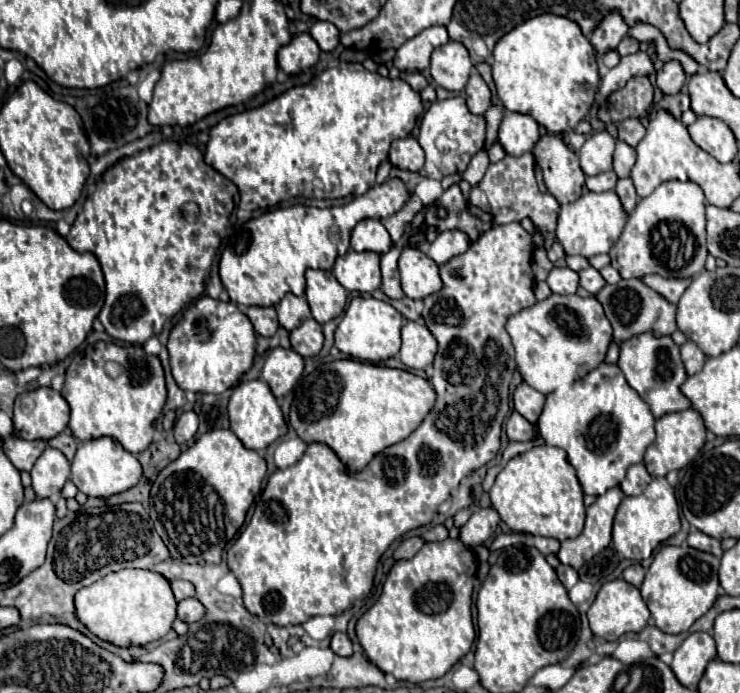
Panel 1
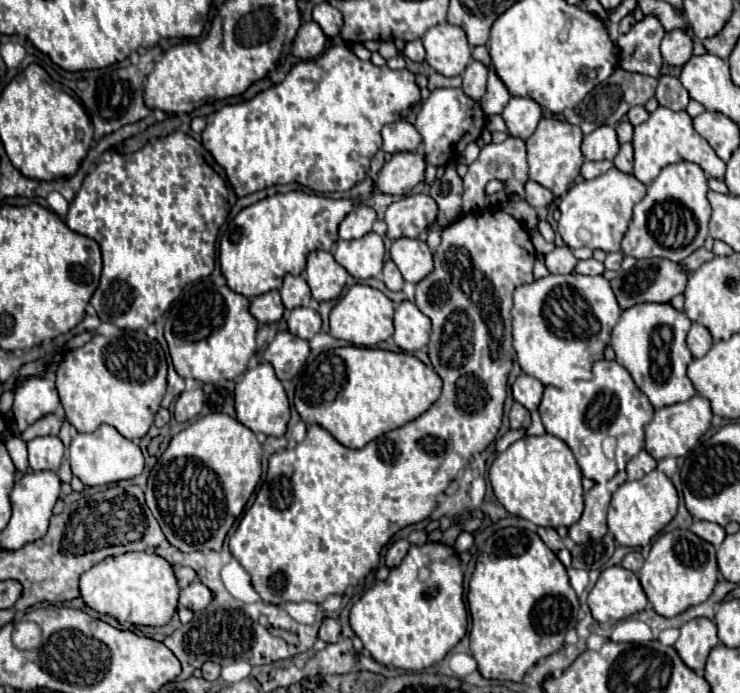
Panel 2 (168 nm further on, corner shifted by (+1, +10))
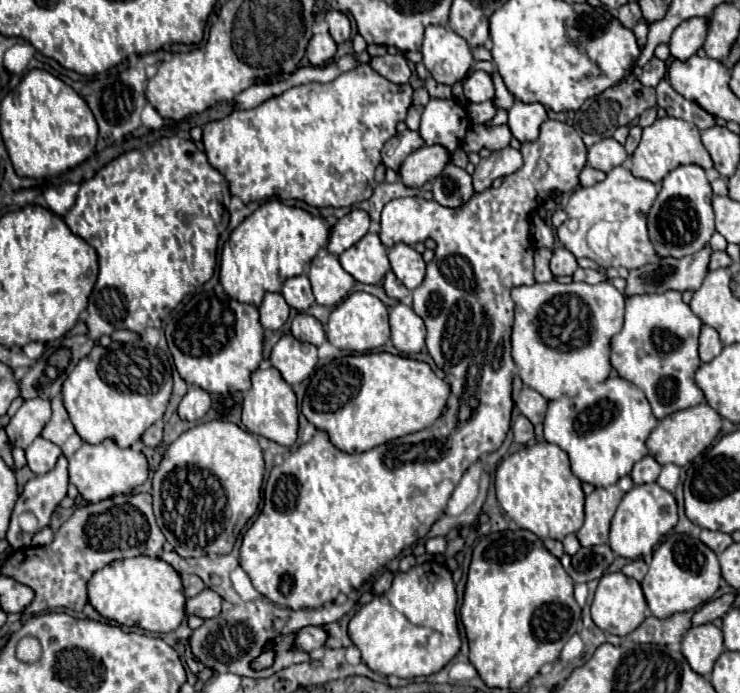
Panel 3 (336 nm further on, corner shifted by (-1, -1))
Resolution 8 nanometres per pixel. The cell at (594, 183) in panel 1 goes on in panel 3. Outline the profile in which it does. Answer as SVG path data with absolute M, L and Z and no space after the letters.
M586 166L586 168L582 170L582 174L580 174L580 186L594 186L596 182L602 182L604 178L606 178L604 172Z

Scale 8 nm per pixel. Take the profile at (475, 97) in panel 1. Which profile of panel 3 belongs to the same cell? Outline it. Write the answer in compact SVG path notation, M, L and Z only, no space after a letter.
M482 70L472 72L470 78L464 84L464 94L474 104L492 100L494 98L494 84L492 84L490 74L488 72L482 72Z

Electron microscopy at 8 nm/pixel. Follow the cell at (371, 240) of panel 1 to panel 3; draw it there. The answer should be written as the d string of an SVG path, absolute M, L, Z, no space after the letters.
M352 210L348 216L340 218L340 222L332 228L330 240L328 240L328 252L342 254L348 248L352 248L356 242L360 242L370 228L370 216L364 210Z

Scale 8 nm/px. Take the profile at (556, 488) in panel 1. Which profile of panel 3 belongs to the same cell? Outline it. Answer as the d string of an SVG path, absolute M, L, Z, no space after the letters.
M542 442L506 456L496 470L496 498L510 520L542 540L564 540L584 524L582 482L570 472L568 454L556 444Z

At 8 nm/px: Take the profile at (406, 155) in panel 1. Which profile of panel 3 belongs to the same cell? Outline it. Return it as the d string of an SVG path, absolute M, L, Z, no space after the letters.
M404 130L400 134L396 134L394 138L390 138L384 148L382 148L382 164L386 168L392 168L394 172L398 172L400 164L404 162L404 158L408 154L412 154L414 150L422 148L424 146L424 140L420 138L418 132L412 132L412 130Z

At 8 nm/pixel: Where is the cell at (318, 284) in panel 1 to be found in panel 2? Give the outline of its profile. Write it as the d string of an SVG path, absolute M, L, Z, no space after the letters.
M312 251L306 265L306 281L316 301L330 301L342 295L348 271L336 263L330 251Z

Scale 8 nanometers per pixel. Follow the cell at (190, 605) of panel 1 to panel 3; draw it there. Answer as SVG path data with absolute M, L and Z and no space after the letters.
M206 588L198 596L186 600L186 614L194 614L208 620L208 618L218 616L220 606L222 606L222 598L214 590Z

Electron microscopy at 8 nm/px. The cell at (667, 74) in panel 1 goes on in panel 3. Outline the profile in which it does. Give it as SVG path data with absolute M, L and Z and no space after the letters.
M694 18L682 22L670 36L668 48L672 58L686 62L690 56L698 52L698 48L706 40L706 18Z

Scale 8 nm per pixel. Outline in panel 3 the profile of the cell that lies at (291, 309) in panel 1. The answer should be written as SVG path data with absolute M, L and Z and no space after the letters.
M306 274L288 278L284 282L282 296L284 296L286 304L298 312L306 312L314 304L314 294L312 294L312 288L310 288Z

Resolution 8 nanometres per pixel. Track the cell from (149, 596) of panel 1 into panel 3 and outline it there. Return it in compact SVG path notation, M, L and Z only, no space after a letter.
M136 556L116 560L106 568L94 572L88 580L88 602L98 614L122 626L142 628L146 632L172 632L184 620L184 592L178 572L160 558Z

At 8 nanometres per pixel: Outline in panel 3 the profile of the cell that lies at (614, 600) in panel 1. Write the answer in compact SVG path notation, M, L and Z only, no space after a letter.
M612 572L600 578L600 584L592 600L592 620L600 630L616 636L626 636L634 628L638 628L638 624L642 624L642 620L646 618L646 610L648 606L642 588L634 578L628 578L622 572Z

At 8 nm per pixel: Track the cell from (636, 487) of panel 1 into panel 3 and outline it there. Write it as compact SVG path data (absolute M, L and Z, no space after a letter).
M644 456L640 462L634 464L630 476L632 476L634 484L650 484L650 482L656 482L660 470L662 470L662 466L652 456Z

